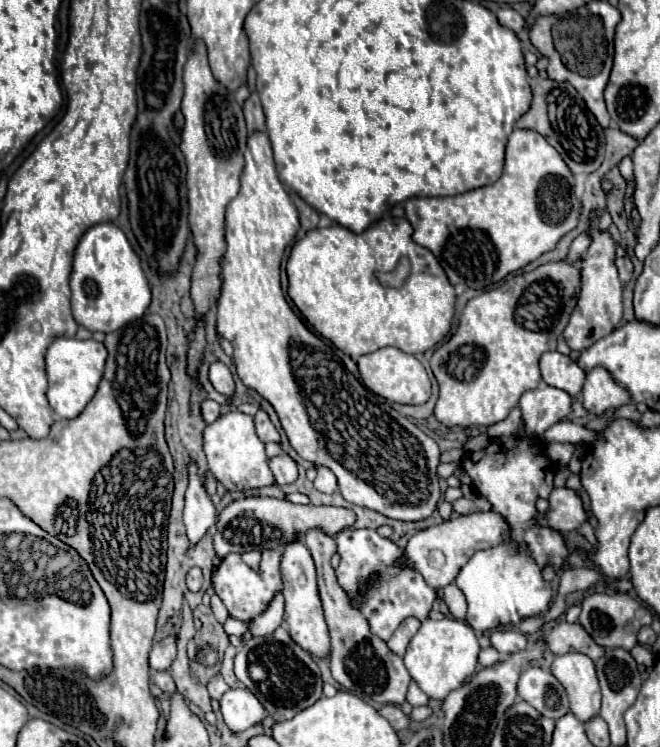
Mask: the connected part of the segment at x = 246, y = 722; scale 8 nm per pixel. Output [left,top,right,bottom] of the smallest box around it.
[220,689,266,731]

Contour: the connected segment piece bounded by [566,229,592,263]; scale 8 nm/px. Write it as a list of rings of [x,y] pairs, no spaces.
[[[586,229],[584,233],[580,233],[580,235],[574,239],[566,261],[568,261],[568,263],[576,263],[576,261],[584,255],[584,251],[590,247],[590,243],[592,243],[592,235],[590,235],[590,229]]]

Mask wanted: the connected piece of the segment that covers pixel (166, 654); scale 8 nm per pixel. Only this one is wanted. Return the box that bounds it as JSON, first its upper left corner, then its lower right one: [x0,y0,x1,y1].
[150,635,176,671]

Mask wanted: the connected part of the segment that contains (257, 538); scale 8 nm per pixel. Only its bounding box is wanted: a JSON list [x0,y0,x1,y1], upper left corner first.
[214,497,356,559]

